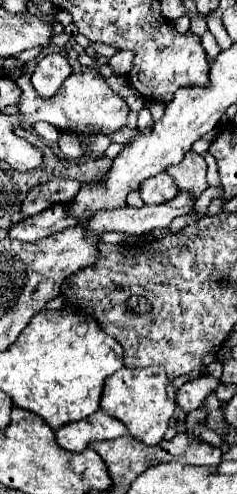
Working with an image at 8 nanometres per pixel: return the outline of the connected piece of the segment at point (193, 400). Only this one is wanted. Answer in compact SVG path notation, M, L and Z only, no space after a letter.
M203 375L199 379L191 379L191 381L183 383L183 387L177 391L177 403L183 407L185 413L191 413L199 405L203 405L207 395L211 391L215 391L217 385L219 385L219 381L215 377L211 377L211 375Z

